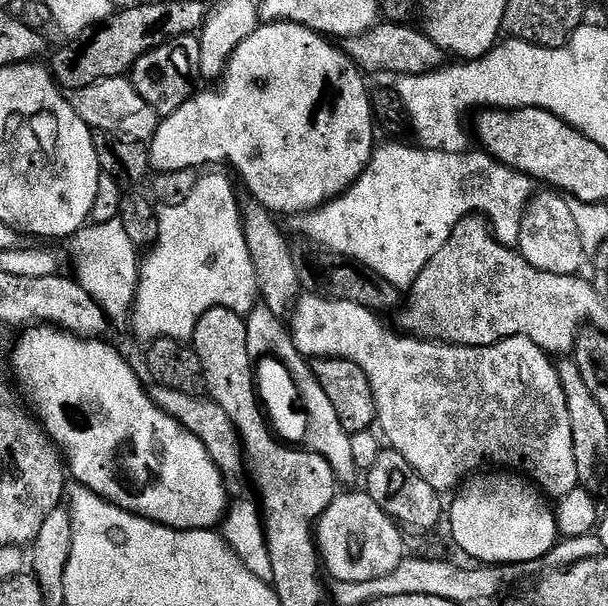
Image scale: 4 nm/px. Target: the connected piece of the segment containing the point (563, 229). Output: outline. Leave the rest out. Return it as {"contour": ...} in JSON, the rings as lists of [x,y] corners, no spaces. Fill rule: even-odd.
{"contour":[[[542,190],[527,204],[522,214],[522,229],[518,235],[517,251],[536,270],[561,276],[576,276],[583,270],[582,263],[587,263],[588,253],[582,244],[576,218],[572,218],[569,203],[557,191]]]}

